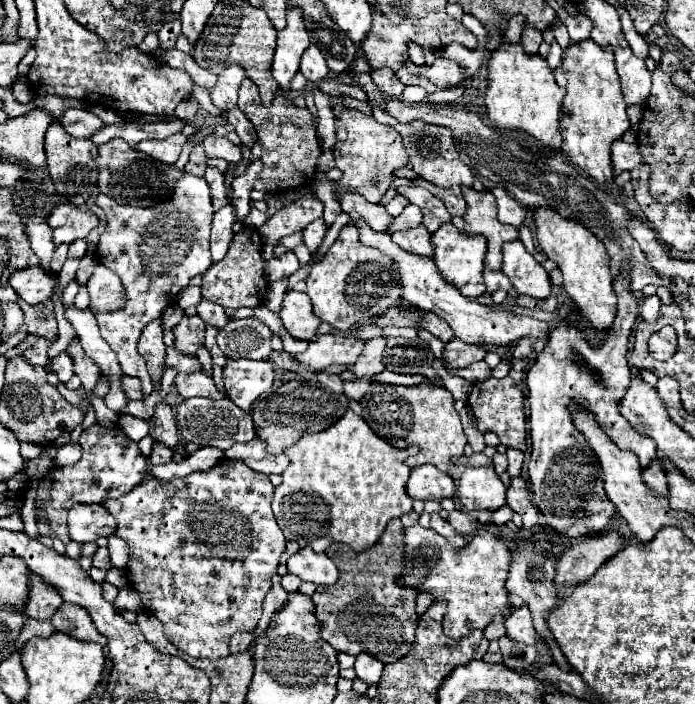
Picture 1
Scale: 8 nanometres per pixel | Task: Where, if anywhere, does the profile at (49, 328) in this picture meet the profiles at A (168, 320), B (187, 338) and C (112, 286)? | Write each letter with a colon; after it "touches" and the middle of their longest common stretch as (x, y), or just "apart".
A: apart
B: apart
C: apart

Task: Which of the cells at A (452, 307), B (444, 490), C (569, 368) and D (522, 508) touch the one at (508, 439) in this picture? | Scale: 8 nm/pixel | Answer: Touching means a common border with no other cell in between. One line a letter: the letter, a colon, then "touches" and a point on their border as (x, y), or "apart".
A: touches (522, 338)
B: apart
C: touches (524, 378)
D: apart

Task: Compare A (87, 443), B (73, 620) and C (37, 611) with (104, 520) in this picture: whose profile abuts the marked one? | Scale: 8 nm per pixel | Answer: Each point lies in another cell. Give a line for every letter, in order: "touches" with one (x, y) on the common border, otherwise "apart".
A: touches (68, 512)
B: apart
C: apart

